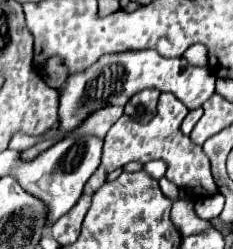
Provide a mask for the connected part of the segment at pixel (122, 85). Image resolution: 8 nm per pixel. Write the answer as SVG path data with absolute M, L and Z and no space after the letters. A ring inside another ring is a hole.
M150 48L136 50L136 52L120 52L120 54L104 54L92 68L84 72L74 72L68 76L66 84L60 90L60 108L58 108L58 134L54 138L42 138L32 148L20 152L20 160L28 162L34 160L40 152L48 150L54 142L60 142L68 132L76 130L92 112L104 106L126 106L126 102L144 88L158 88L160 92L174 94L186 108L194 110L200 108L212 94L214 94L216 76L210 68L198 68L188 64L186 58L164 58Z

